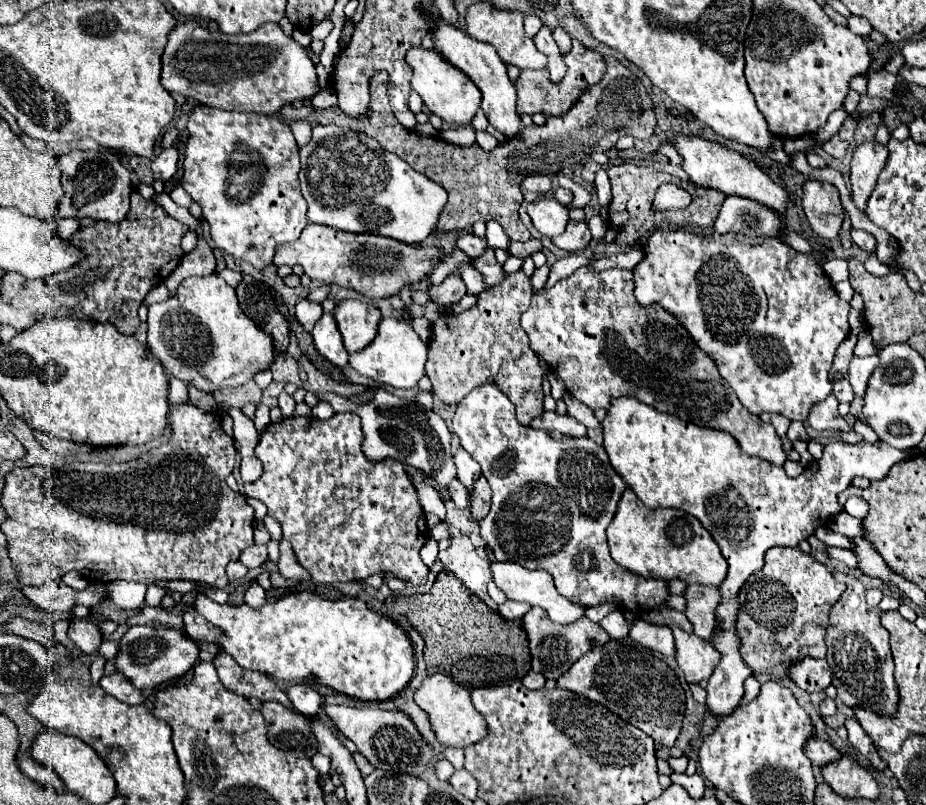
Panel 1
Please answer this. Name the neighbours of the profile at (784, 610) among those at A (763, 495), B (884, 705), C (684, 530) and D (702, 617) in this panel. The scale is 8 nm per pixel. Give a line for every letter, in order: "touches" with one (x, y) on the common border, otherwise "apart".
A: touches (738, 603)
B: touches (830, 609)
C: apart
D: apart

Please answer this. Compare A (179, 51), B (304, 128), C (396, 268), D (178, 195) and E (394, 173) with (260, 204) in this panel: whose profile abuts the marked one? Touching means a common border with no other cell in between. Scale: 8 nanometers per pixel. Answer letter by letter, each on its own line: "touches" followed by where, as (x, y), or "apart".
A: touches (238, 111)
B: touches (293, 135)
C: touches (288, 242)
D: touches (187, 192)
E: touches (300, 186)

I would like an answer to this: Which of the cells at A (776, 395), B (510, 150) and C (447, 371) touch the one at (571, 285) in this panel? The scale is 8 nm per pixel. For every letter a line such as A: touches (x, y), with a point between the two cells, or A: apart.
A: touches (695, 343)
B: apart
C: touches (525, 331)

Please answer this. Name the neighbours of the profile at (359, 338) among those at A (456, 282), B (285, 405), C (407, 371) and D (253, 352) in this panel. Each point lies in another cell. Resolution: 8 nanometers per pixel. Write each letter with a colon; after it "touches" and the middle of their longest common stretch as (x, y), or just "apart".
A: apart
B: apart
C: touches (371, 340)
D: apart

